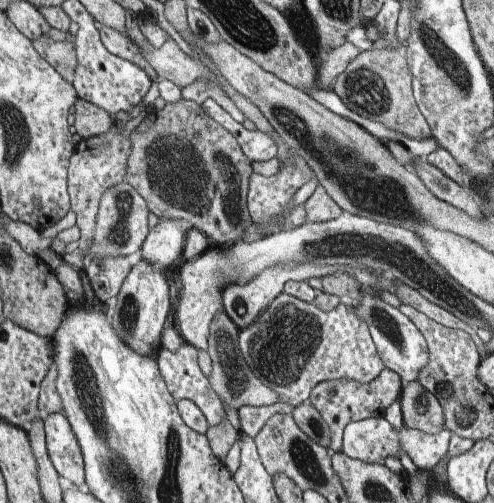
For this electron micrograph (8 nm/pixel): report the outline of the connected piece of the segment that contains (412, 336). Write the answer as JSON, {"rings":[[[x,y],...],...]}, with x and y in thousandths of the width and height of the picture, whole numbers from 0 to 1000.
{"rings":[[[739,586],[731,600],[711,602],[717,602],[717,622],[743,642],[775,724],[804,740],[812,757],[826,761],[844,755],[854,732],[866,722],[868,702],[860,670],[840,642],[816,618],[779,602],[763,586]]]}

